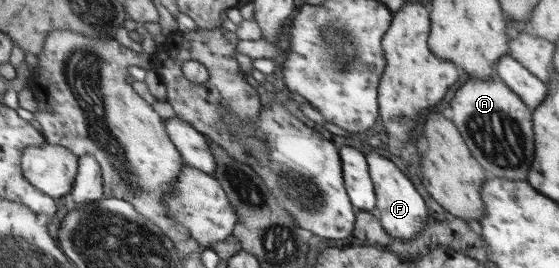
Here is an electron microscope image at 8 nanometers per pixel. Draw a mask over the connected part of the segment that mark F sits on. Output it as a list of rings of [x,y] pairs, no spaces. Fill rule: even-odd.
[[[367,152],[365,158],[369,158],[369,175],[376,189],[375,212],[381,222],[380,225],[391,238],[411,238],[425,226],[423,222],[427,222],[427,207],[423,204],[421,196],[415,192],[405,174],[393,166],[393,162],[381,158],[375,152]]]

